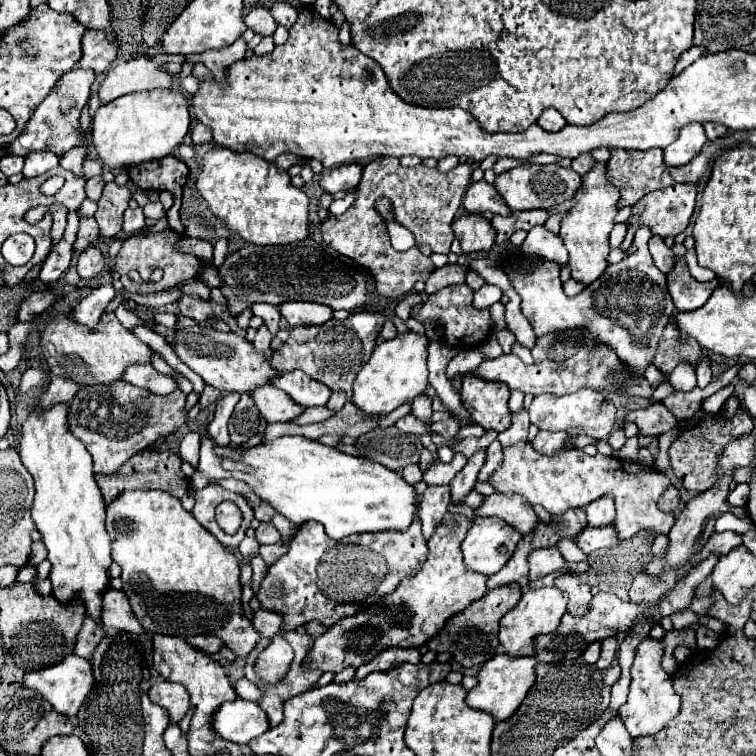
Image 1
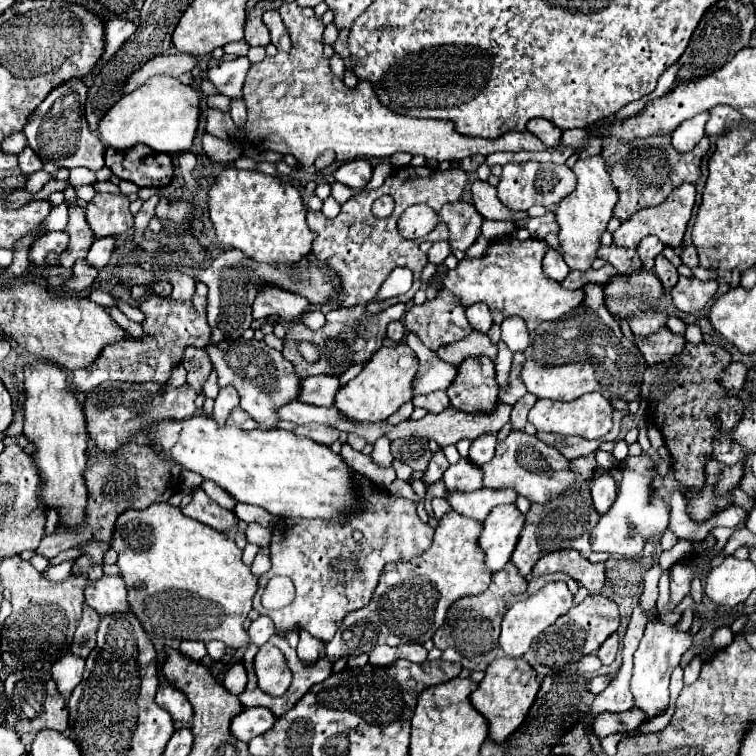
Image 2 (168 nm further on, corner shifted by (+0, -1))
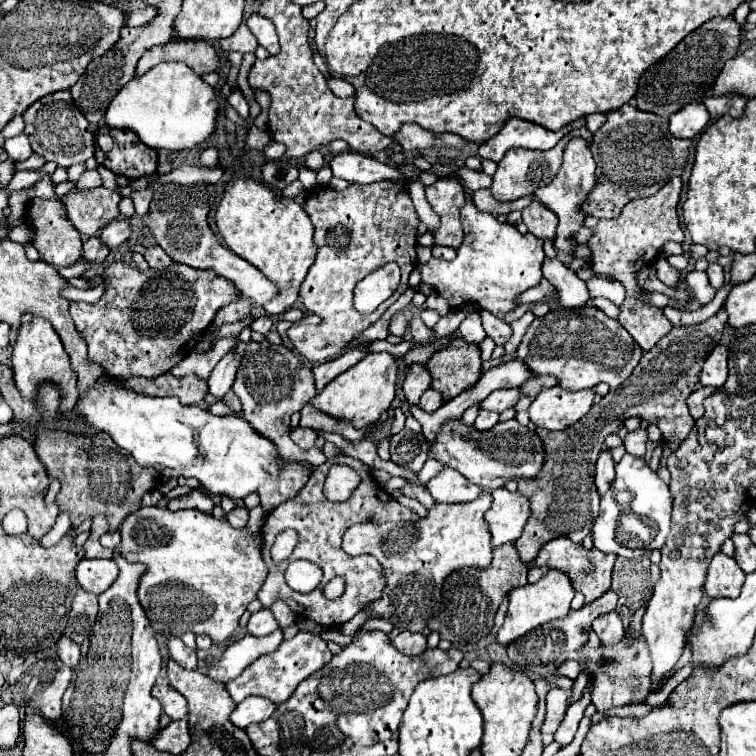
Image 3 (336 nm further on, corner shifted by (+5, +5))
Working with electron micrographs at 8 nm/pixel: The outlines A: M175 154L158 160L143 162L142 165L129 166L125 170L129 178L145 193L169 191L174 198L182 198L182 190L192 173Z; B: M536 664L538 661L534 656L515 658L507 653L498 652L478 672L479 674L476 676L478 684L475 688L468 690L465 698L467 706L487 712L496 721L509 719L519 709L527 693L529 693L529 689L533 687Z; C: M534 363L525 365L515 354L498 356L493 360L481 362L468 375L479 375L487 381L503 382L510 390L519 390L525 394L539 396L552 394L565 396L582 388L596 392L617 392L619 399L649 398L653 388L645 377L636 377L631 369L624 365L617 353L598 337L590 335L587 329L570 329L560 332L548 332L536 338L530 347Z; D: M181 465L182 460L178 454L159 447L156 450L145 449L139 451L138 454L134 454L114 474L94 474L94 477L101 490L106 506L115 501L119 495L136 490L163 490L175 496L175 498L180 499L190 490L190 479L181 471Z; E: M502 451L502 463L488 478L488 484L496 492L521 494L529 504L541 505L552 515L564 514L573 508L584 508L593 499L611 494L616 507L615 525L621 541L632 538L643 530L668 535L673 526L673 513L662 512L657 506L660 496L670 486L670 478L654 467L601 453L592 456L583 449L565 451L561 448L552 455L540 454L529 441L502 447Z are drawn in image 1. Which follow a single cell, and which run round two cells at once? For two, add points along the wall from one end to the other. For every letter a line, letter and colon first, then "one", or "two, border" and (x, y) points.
A: one
B: one
C: one
D: one
E: one

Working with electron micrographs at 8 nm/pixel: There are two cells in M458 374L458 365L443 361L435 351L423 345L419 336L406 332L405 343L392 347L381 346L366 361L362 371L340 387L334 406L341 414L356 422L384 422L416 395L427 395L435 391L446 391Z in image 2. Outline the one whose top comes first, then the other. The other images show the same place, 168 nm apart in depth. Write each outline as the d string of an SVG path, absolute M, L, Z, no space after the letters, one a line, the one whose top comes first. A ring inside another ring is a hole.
M406 332L405 344L419 358L419 368L412 382L416 395L427 395L435 391L446 391L458 374L458 365L443 361L435 351L423 345L419 336Z
M399 342L392 347L381 346L369 361L365 362L359 375L340 387L334 406L341 414L356 422L384 422L405 403L413 400L415 392L412 382L418 368L419 358L416 358L413 350L405 343Z

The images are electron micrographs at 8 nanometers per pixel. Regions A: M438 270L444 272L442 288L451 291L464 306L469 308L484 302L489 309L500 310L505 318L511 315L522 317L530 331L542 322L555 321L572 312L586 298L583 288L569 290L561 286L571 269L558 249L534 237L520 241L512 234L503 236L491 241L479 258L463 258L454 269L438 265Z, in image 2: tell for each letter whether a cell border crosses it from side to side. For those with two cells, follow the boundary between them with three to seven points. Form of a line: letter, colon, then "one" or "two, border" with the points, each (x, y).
A: two, border (546, 244), (541, 259), (541, 267), (548, 276), (560, 282)

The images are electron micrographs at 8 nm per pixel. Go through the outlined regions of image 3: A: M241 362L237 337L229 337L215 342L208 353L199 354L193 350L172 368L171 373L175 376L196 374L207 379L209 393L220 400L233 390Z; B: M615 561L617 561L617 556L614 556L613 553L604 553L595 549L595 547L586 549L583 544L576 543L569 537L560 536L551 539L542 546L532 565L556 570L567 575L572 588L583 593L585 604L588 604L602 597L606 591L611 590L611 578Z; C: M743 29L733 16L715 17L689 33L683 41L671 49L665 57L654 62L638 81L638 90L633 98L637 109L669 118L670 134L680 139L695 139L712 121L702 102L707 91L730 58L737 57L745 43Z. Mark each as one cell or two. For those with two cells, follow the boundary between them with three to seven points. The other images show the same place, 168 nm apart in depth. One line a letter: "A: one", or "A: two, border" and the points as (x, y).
A: two, border (236, 344), (217, 361), (211, 369), (207, 380)
B: one
C: two, border (701, 101), (693, 101), (686, 104), (669, 118)

